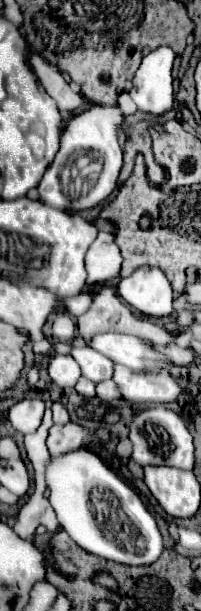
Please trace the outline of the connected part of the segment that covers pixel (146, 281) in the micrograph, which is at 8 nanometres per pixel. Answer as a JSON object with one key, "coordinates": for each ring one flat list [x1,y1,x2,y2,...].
{"coordinates":[[148,266,139,267,129,277,121,279,117,286,117,293,136,311,140,311,142,315,166,317,172,313,172,285,166,279,166,275,157,267,153,269,151,267,151,277]]}

